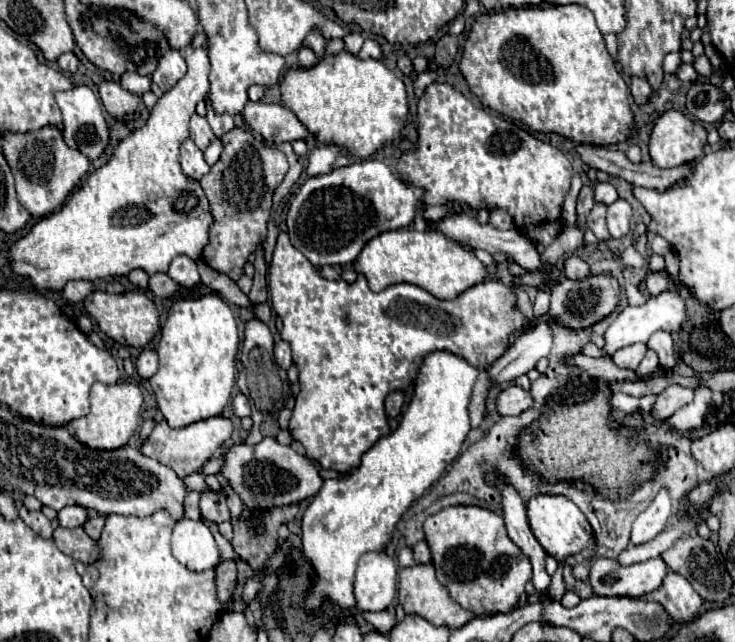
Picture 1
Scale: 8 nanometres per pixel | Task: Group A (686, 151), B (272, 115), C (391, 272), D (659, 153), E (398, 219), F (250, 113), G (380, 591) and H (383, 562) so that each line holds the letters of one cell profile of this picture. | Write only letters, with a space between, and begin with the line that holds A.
A D
B F
C
E
G H

